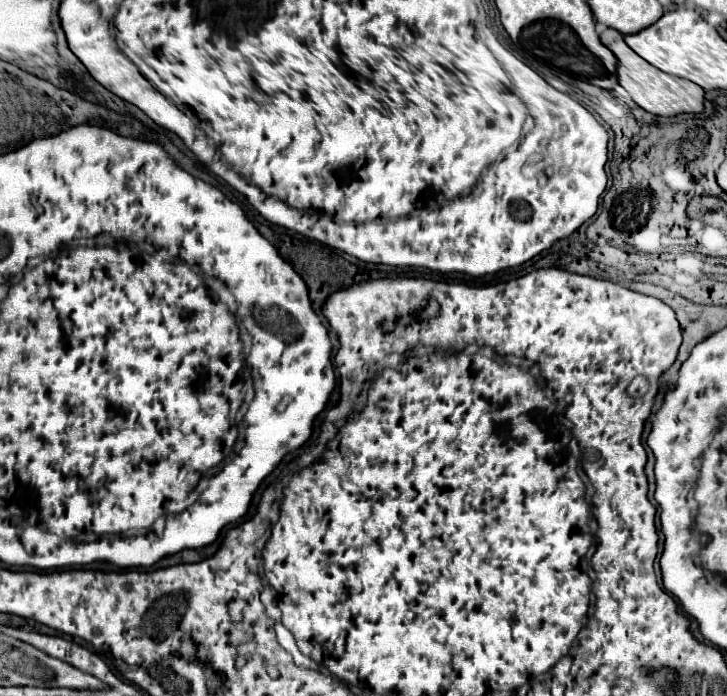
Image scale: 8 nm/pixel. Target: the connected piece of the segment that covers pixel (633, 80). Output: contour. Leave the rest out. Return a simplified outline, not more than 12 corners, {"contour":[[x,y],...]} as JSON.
{"contour":[[605,28],[619,84],[655,116],[703,110],[703,88],[645,64]]}

